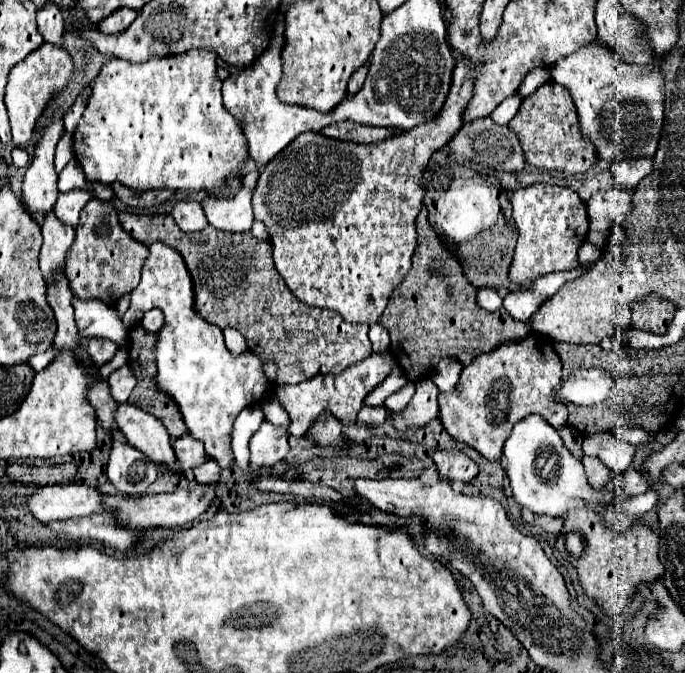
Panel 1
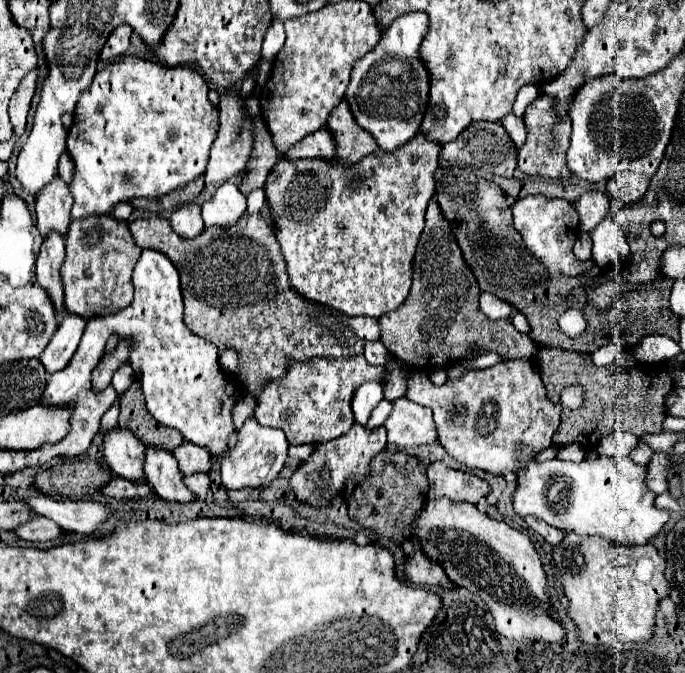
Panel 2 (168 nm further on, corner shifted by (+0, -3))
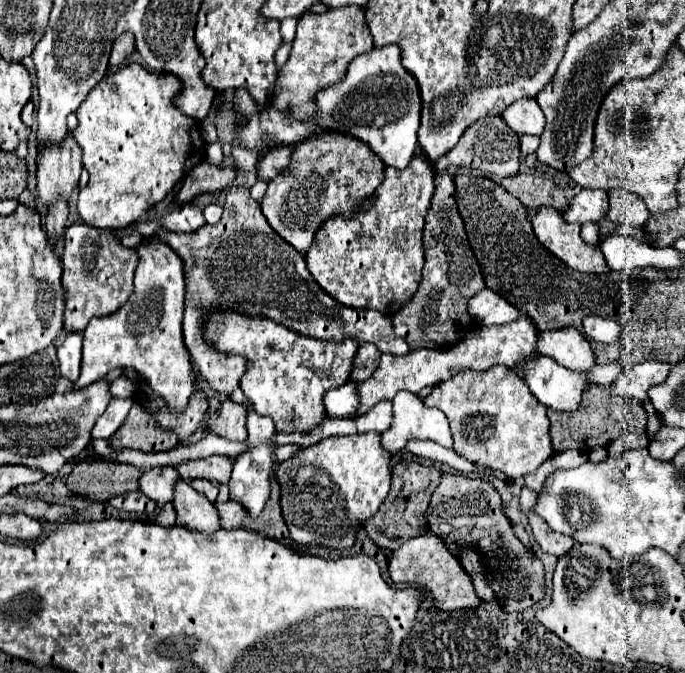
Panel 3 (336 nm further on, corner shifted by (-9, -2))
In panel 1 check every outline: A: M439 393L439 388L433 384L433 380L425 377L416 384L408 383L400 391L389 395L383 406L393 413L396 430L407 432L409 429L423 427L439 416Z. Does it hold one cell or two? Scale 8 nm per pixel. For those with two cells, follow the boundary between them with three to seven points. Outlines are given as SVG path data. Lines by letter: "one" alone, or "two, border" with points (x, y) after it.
A: two, border (416, 384), (414, 393), (407, 404), (399, 411), (393, 413)

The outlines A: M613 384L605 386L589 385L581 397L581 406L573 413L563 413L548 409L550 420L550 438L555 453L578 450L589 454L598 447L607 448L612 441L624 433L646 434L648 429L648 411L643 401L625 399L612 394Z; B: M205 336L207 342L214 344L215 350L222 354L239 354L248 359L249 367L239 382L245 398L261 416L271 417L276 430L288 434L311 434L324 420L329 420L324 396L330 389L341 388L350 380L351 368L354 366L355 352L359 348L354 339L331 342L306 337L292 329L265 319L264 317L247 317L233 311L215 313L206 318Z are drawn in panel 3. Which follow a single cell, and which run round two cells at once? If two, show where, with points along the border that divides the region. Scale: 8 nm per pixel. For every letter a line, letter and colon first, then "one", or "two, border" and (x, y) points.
A: one
B: one

